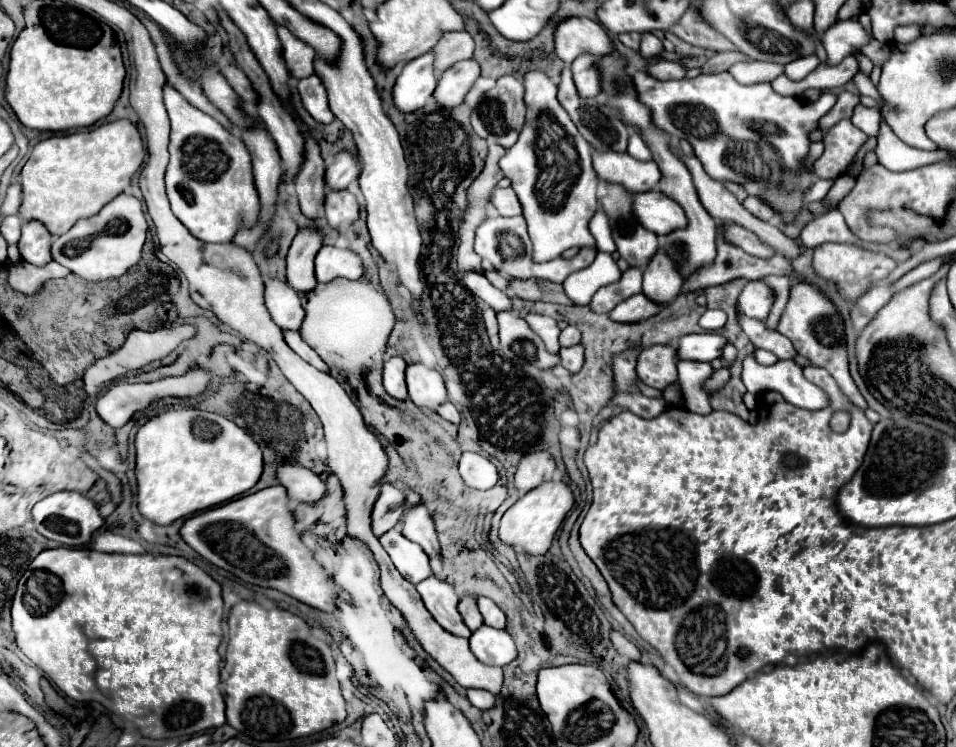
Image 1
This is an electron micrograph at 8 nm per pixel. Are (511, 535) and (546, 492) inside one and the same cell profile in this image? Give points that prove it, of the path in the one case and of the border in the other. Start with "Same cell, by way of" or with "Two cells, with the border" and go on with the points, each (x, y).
Same cell, by way of (533, 511)

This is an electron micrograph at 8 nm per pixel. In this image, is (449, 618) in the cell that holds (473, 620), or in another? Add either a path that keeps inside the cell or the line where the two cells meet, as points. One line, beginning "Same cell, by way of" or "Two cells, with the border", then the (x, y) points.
Two cells, with the border (459, 602), (457, 605), (458, 612), (460, 613), (460, 616), (462, 616), (464, 624), (466, 624), (466, 626), (471, 630), (471, 632)

